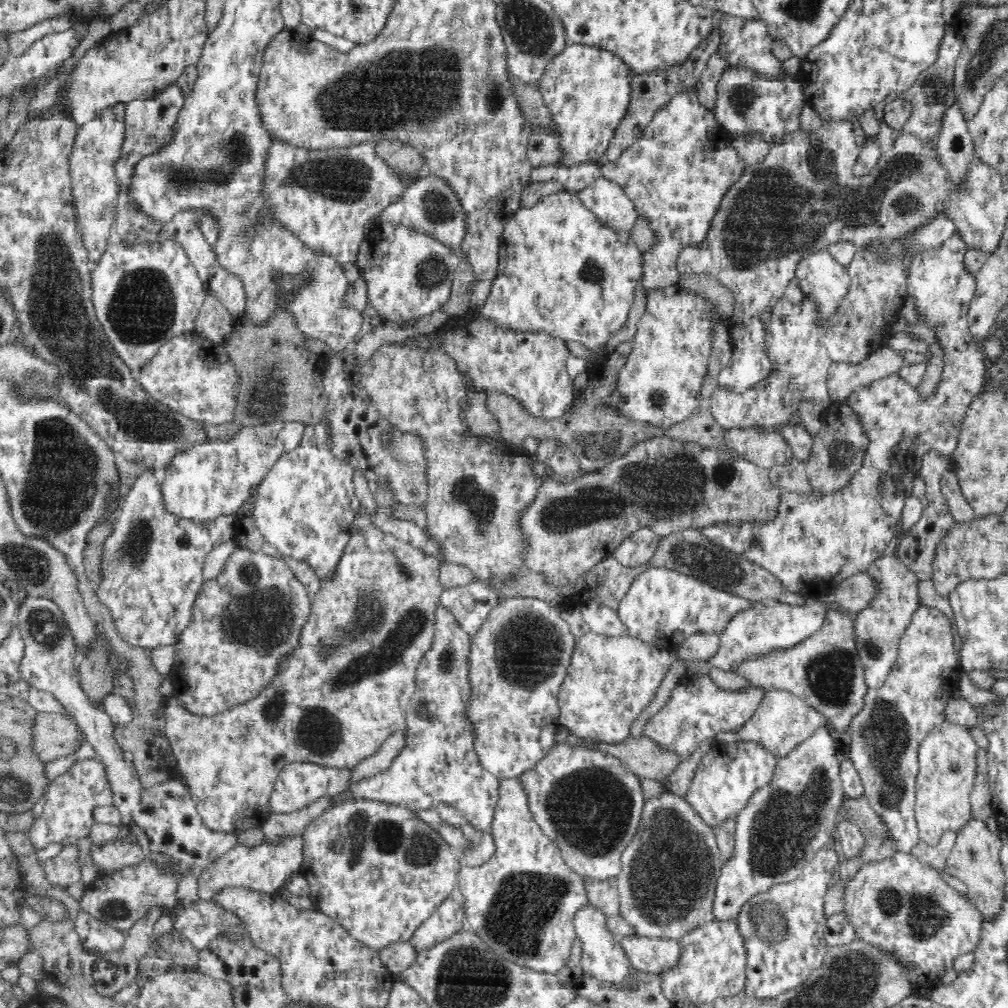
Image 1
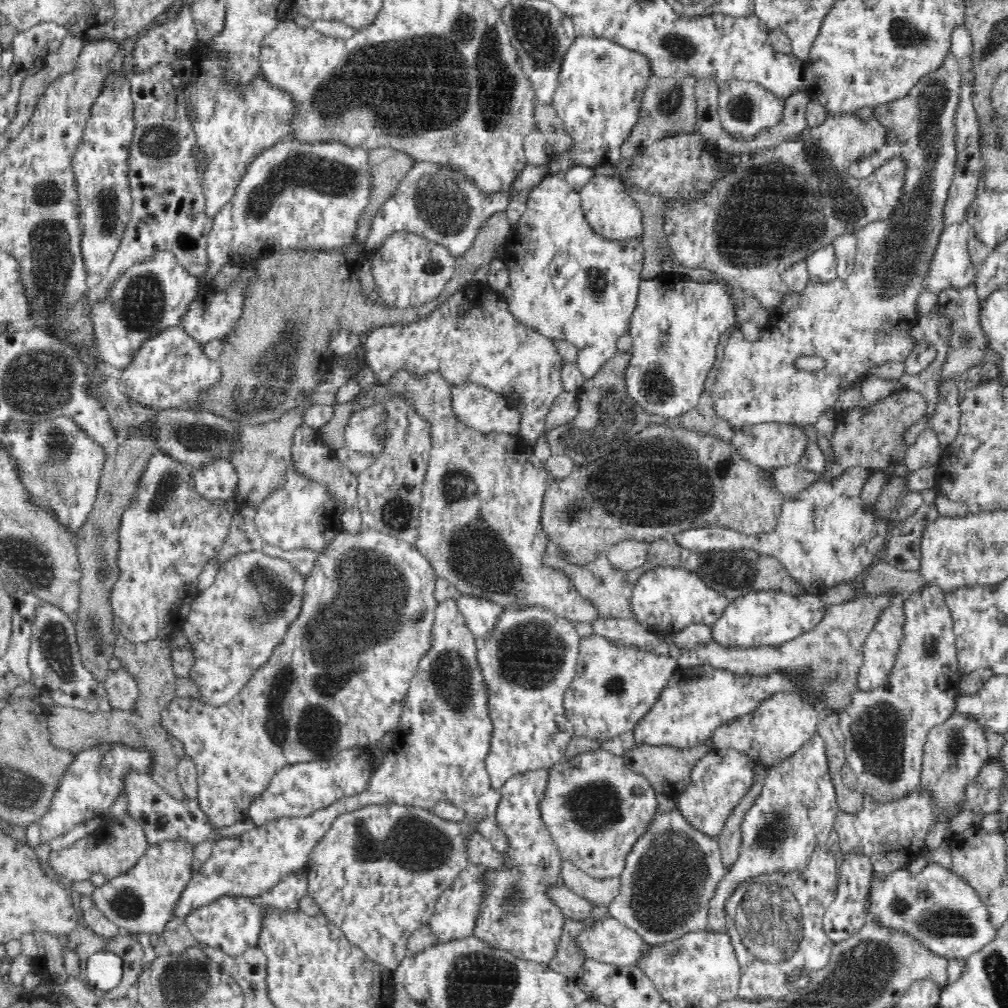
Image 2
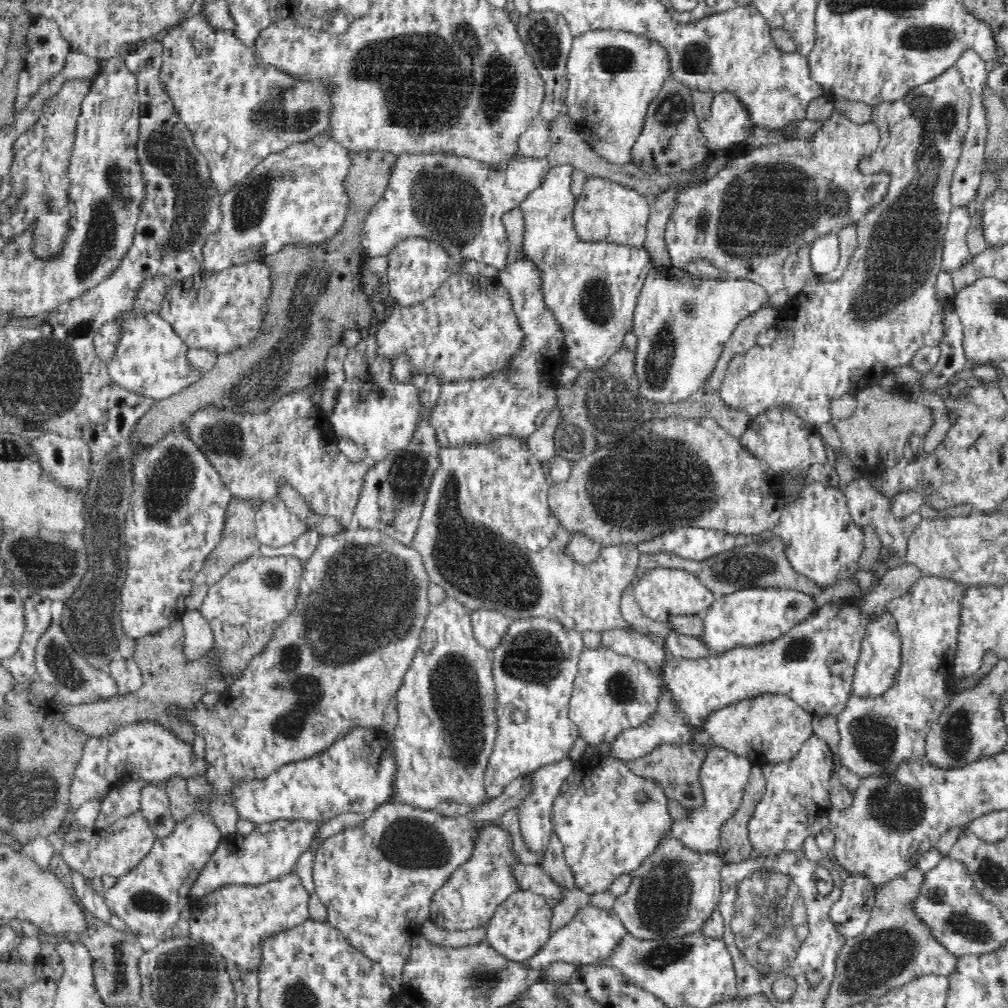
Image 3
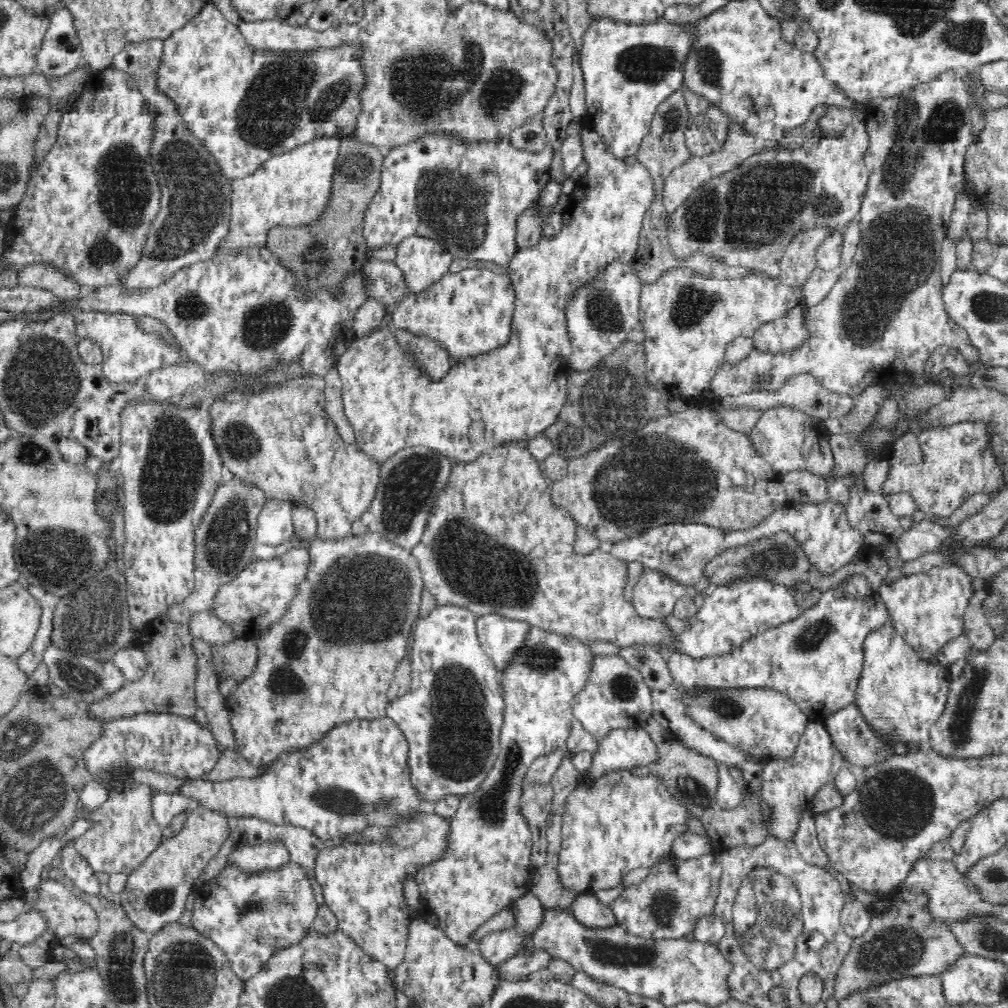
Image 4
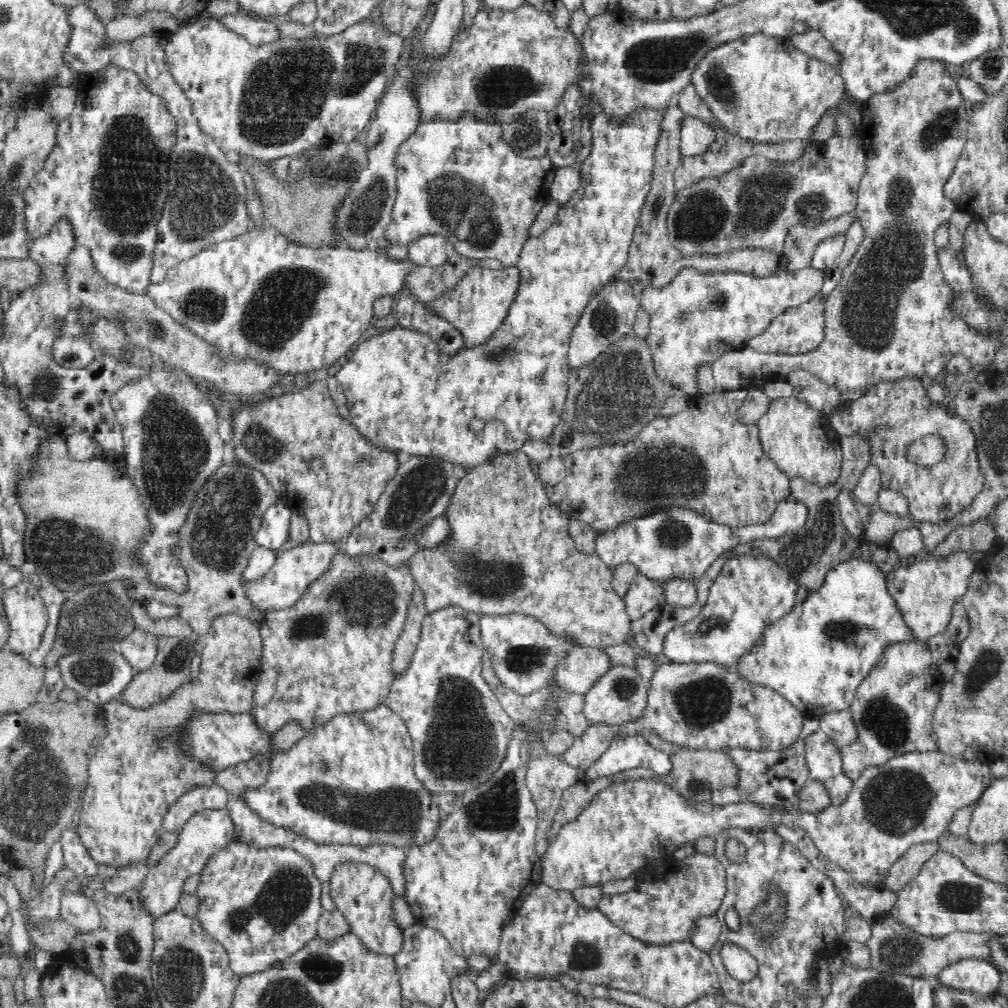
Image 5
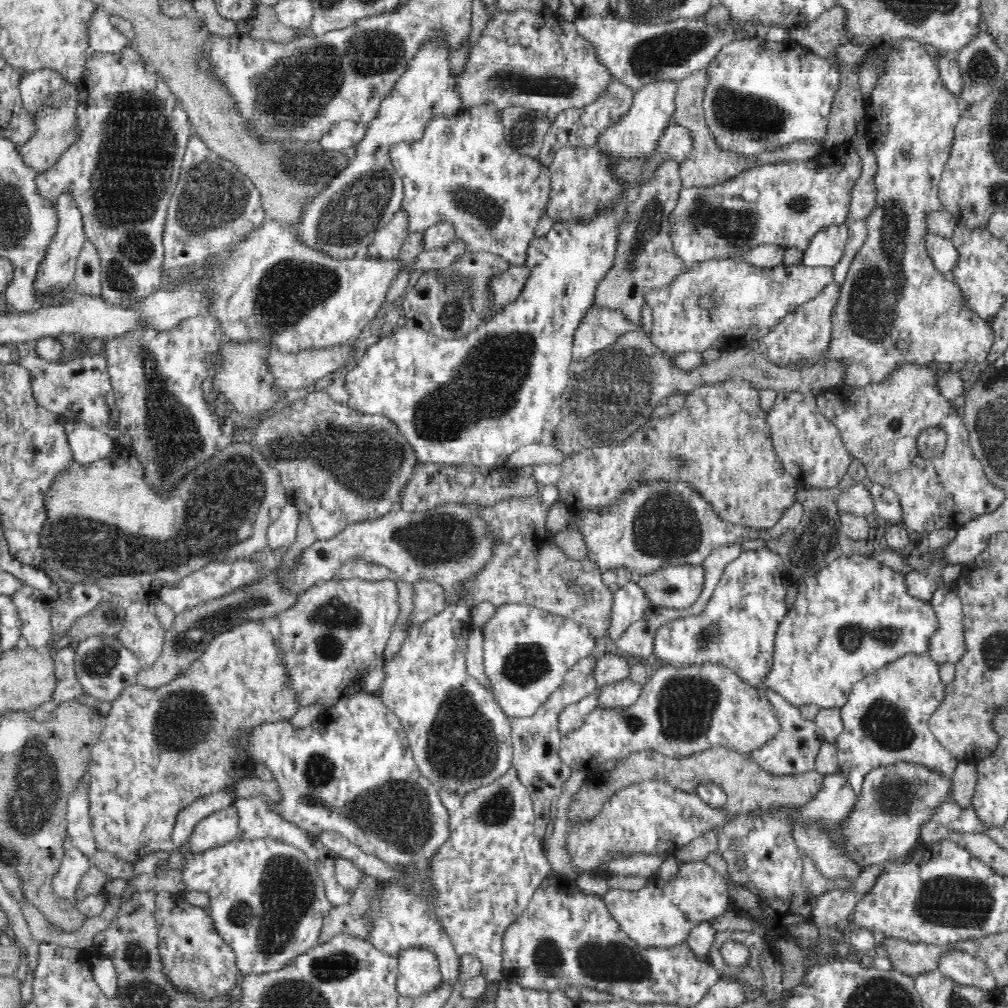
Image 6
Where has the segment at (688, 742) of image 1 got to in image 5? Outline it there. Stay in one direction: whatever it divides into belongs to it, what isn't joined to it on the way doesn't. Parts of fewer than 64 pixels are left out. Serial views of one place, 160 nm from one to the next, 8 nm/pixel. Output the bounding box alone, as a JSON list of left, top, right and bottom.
[583,557,913,779]

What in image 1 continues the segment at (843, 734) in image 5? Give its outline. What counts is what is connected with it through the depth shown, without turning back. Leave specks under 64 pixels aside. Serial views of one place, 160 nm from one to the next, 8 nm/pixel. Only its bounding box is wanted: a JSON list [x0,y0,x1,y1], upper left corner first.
[848,605,963,854]

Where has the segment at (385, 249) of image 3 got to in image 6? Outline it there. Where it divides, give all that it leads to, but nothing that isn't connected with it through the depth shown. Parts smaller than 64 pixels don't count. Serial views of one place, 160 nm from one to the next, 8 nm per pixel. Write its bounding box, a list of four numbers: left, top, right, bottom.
[390,105,551,265]

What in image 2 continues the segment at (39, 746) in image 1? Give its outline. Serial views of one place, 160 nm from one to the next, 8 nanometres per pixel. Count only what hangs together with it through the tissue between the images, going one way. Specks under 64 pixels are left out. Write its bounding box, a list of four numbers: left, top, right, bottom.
[48,631,198,798]

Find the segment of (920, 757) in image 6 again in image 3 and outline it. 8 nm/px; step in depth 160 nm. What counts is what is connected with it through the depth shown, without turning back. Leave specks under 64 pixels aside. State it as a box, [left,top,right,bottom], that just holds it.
[853,611,901,697]

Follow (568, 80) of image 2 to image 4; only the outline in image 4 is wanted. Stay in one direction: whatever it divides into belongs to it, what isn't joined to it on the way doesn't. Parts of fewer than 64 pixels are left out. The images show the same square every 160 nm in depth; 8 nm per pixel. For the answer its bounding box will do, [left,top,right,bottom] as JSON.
[578,18,691,160]

